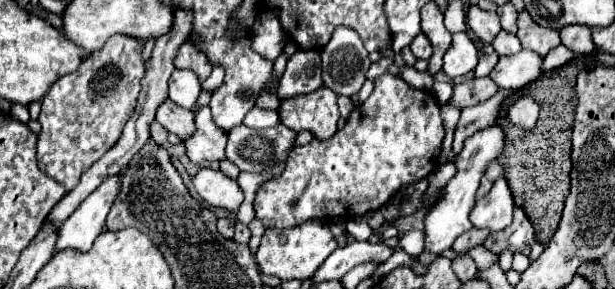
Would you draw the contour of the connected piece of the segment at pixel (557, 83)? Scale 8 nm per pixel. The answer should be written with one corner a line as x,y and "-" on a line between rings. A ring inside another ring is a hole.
578,56
568,64
542,74
534,86
528,88
534,100
540,104
540,118
536,126
532,130
520,130
512,126
504,128
506,142
498,162
506,170
504,176
516,206
522,206
528,212
528,218
536,228
536,240
544,246
550,242
558,228
564,200
570,190
570,136
576,110
576,92
572,86
576,86
576,76
586,64
586,56

